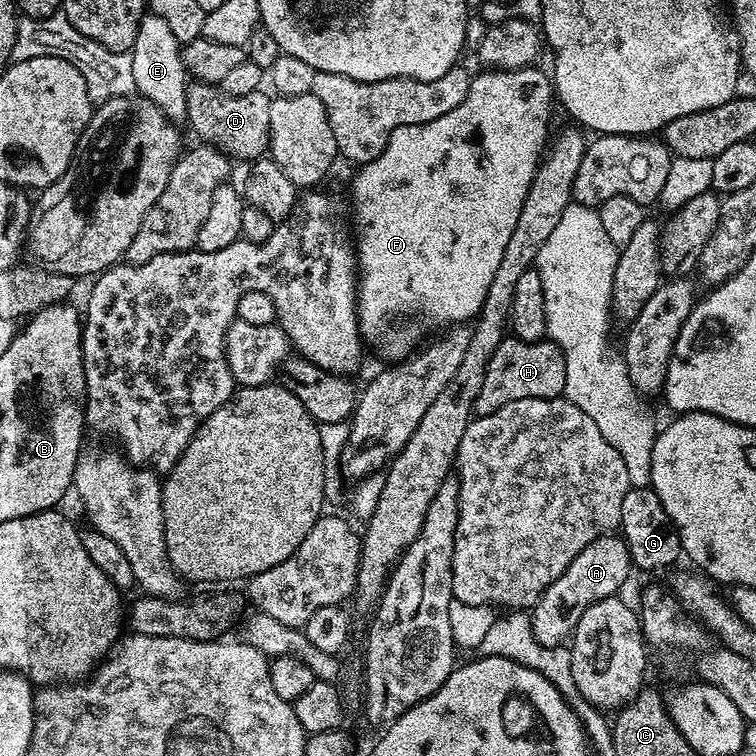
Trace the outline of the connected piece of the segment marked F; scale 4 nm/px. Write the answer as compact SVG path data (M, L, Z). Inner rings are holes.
M529 66L509 72L484 70L481 71L481 76L473 75L472 85L462 106L450 110L450 114L442 114L442 118L434 118L434 122L398 126L398 130L390 134L386 142L386 150L382 150L382 154L378 154L378 158L369 164L359 165L355 169L356 177L352 180L352 200L356 203L356 236L354 235L358 269L356 316L359 320L359 334L365 341L376 340L379 336L402 335L404 328L396 324L396 316L421 316L428 324L460 326L465 322L475 321L480 315L480 308L486 302L486 290L490 290L490 281L494 279L498 265L502 262L506 242L510 242L510 233L514 231L514 226L518 222L518 214L522 214L522 202L526 202L526 194L530 190L530 182L536 173L536 165L540 163L550 140L548 119L552 116L552 104L554 108L554 84L538 69L539 67Z

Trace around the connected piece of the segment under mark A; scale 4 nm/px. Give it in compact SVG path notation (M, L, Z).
M605 534L599 536L566 570L560 577L540 595L537 604L530 609L533 634L543 645L549 648L563 645L565 641L575 632L582 614L594 602L605 600L617 595L620 587L628 580L628 571L633 571L634 565L628 553L628 543L624 541L623 535Z

